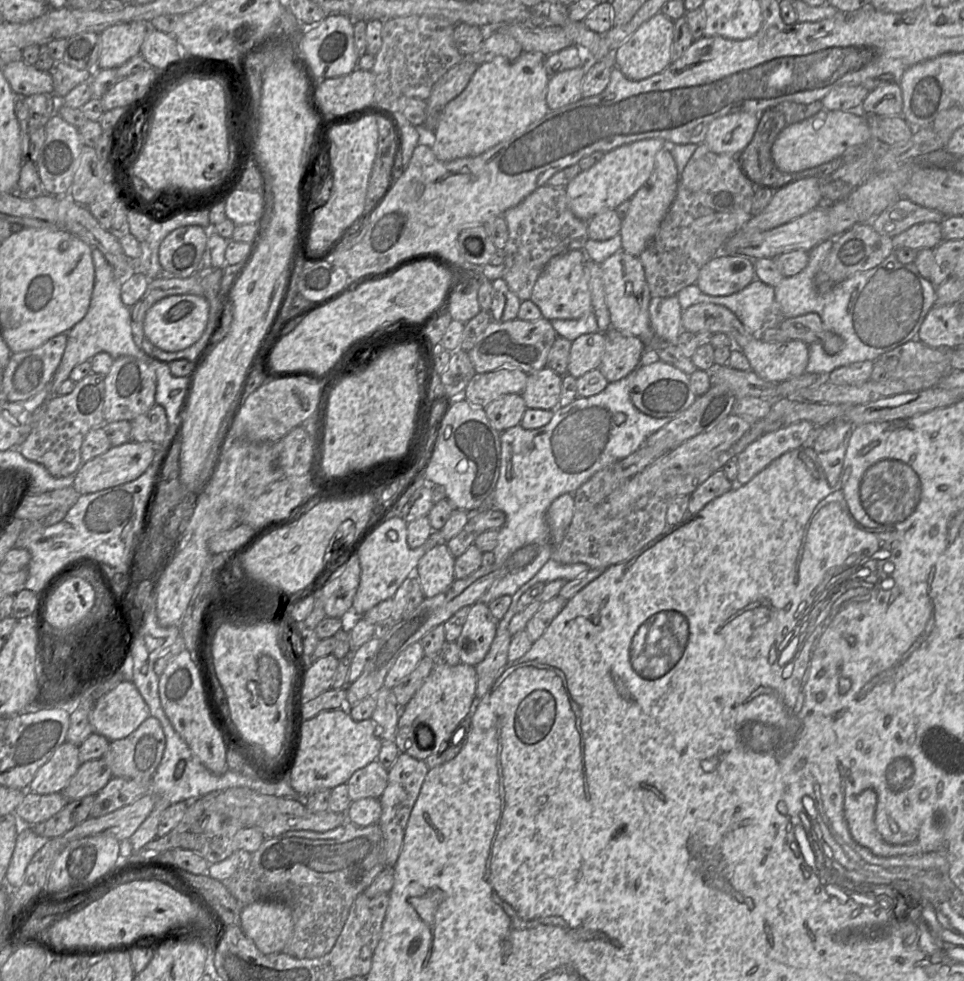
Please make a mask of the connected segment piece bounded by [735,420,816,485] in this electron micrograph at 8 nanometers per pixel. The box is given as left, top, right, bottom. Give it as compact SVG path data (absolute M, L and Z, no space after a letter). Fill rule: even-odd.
M802 420L762 434L737 455L738 474L735 485L748 483L775 459L802 447L815 427L813 423Z

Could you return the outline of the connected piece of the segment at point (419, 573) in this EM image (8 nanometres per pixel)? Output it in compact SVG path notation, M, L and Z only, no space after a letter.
M447 544L430 549L418 562L414 576L418 578L425 598L432 598L446 590L455 580L455 557Z

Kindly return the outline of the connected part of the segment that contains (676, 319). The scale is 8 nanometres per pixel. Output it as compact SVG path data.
M677 295L652 297L649 304L650 325L657 336L676 345L683 330L681 324L682 308Z

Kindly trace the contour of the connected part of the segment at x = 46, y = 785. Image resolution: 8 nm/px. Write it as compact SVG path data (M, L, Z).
M66 741L38 769L26 791L36 794L62 792L79 766L79 746Z

